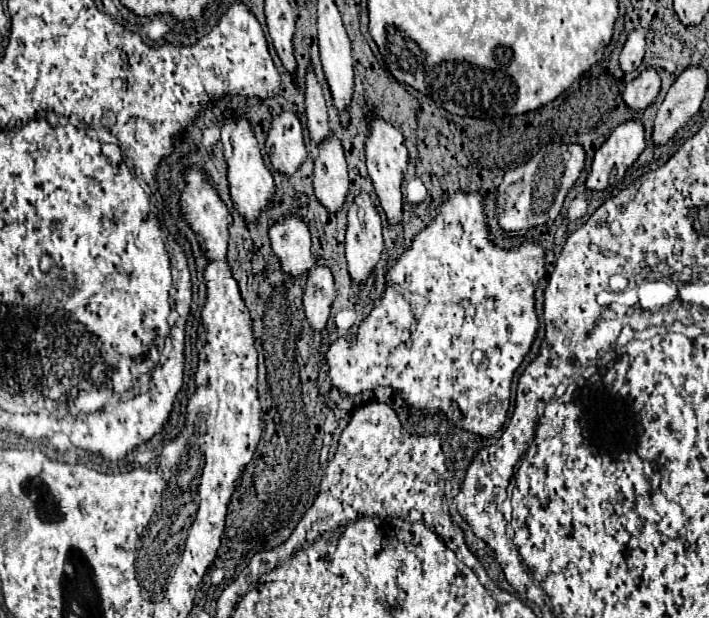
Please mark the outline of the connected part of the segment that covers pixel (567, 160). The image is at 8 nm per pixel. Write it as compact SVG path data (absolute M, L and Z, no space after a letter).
M547 143L525 163L505 173L497 187L497 219L509 235L523 235L537 225L549 225L561 211L563 199L579 179L585 149L579 143Z

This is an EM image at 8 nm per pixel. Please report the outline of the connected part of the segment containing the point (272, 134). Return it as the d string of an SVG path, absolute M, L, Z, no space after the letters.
M281 111L267 133L265 141L267 155L275 171L291 175L307 159L307 149L303 141L303 127L293 111Z

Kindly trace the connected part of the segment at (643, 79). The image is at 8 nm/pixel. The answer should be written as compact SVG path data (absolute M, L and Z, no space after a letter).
M647 67L633 81L625 83L623 101L633 109L645 109L657 99L659 89L661 89L659 73L653 67Z

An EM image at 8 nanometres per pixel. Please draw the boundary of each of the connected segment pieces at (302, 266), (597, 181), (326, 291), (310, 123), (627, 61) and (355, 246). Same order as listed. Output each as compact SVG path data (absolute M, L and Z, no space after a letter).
M287 215L285 219L273 221L269 225L269 239L271 239L271 247L275 251L275 255L281 259L281 269L293 277L303 275L315 261L311 255L311 233L307 223L301 217L295 215Z
M629 119L609 135L597 149L587 177L587 189L605 189L623 179L625 171L645 149L645 127L641 119Z
M315 263L307 271L307 283L303 293L305 315L315 331L321 331L325 327L333 299L335 299L335 285L331 269L323 263Z
M313 65L307 67L305 73L305 113L307 113L307 127L313 141L323 141L329 131L327 121L327 105L323 99L321 85L315 77Z
M631 31L627 35L627 41L625 41L625 45L621 49L621 55L619 55L621 69L625 73L635 71L643 61L643 53L645 53L645 37L639 31Z
M367 191L355 195L347 211L345 257L351 279L363 283L383 251L381 215Z

